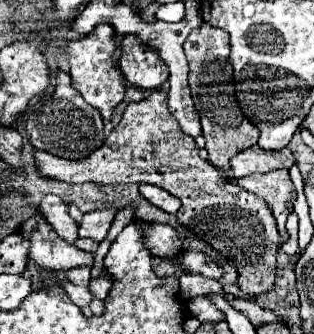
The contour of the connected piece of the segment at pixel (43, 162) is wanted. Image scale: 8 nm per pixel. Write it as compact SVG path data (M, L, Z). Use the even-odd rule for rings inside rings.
M155 91L141 103L129 103L123 119L111 131L103 147L91 157L69 161L47 151L33 151L35 167L47 179L65 183L151 183L181 199L177 221L207 241L239 269L239 289L261 295L273 287L275 255L279 251L279 231L271 209L257 195L247 193L237 183L221 179L219 171L199 157L193 137L185 135L167 109L167 93ZM253 207L253 223L251 223Z

